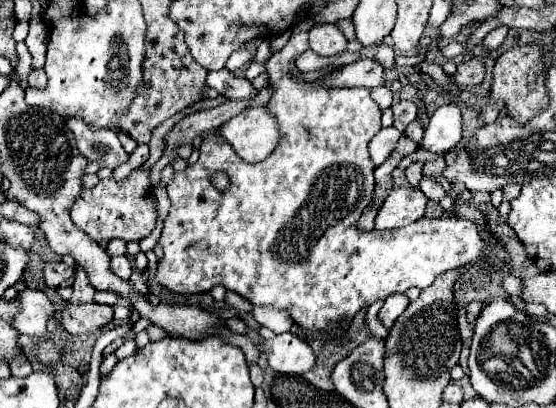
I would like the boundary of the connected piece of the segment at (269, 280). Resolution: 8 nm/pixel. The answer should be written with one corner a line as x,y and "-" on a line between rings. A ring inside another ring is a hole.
300,31
300,33
292,33
292,37
288,39
288,43
284,45
284,49
280,49
278,53
274,53
270,57
270,61
266,63
266,71
270,75
270,85
274,87
274,95
268,101
268,109
270,113
278,119
280,131
282,131
282,139
280,145
276,147
276,151
262,163
246,163
244,159
240,159
236,155
236,151
232,149
232,145
228,145
228,141
220,135
220,133
208,133
200,145
200,159
194,165
188,165
184,171
176,171
172,181
168,183
168,197
172,201
170,213
164,221
164,229
162,235
158,239
158,245
164,251
164,259
158,265
156,271
156,279
160,285
168,287
174,293
204,293
210,291
214,285
222,285
228,291
238,293
240,297
244,297
246,301
254,303
254,305
270,305
276,309
284,309
290,313
290,317
304,329
330,329
334,323
340,323
342,319
352,319
362,307
372,305
378,299
386,299
392,293
404,293
410,287
418,287
418,289
426,289
432,285
432,281
444,273
444,271
452,271
458,269
474,259
478,259
480,255
486,255
488,249
484,247
478,229
472,221
466,219
450,219
450,217
438,217
438,219
426,219
422,217
405,227
391,230
376,230
370,232
356,231
356,223
360,219
362,209
370,203
372,199
372,191
374,191
374,165
368,157
368,141
382,129
380,125
380,107
370,99
370,91
368,89
328,89
328,87
318,87
318,85
310,85
310,83
302,83
296,75
290,73
288,63
292,59
296,59
298,55
302,55
308,49
308,31
-
216,171
224,171
230,177
230,187
226,193
220,193
212,187
210,183
210,175
214,175

